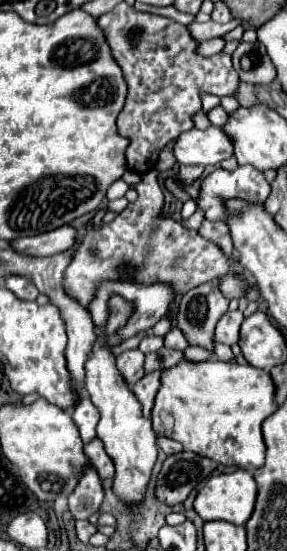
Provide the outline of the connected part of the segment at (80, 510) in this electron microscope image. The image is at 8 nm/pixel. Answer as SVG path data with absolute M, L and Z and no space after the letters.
M83 467L83 475L75 487L75 491L67 497L69 511L75 519L89 519L93 513L99 511L99 505L103 501L103 487L99 477L95 477L95 471L89 467Z

